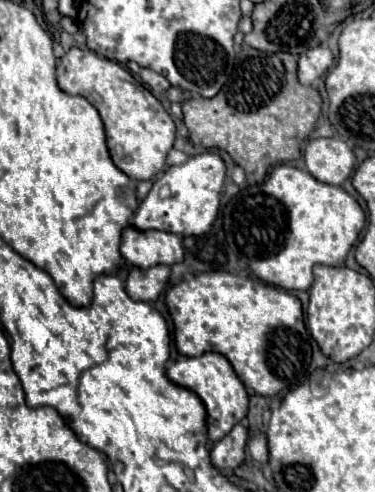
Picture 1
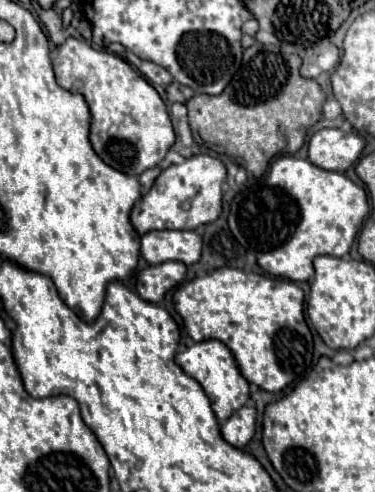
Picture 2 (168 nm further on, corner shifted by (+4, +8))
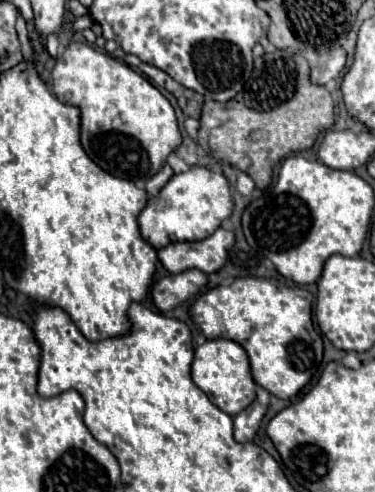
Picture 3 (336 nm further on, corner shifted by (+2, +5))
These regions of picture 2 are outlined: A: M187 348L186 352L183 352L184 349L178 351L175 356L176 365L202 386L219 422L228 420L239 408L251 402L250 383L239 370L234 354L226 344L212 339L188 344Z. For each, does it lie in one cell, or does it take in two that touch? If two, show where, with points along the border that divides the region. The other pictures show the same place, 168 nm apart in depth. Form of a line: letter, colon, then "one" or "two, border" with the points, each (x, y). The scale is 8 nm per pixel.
A: one

